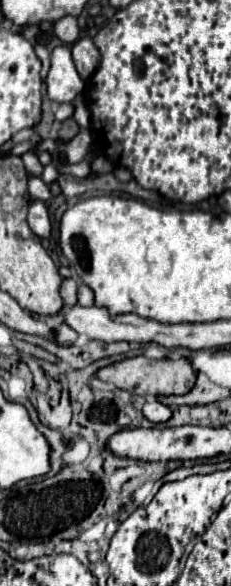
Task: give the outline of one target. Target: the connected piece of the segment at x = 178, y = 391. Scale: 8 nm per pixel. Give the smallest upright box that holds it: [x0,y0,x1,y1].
[97,355,197,395]

